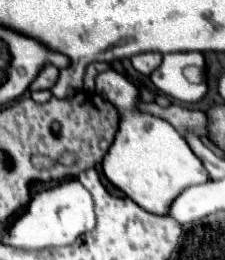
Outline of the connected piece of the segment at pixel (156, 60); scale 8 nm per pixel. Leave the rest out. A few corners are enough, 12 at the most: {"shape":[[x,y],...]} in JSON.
{"shape":[[158,52],[130,58],[134,70],[150,76],[162,62]]}

